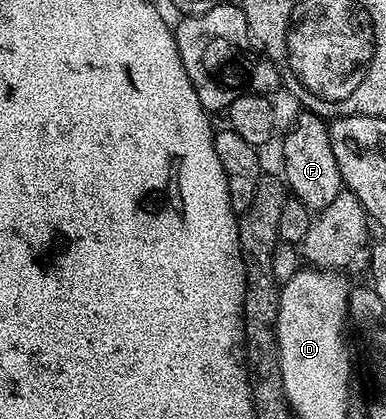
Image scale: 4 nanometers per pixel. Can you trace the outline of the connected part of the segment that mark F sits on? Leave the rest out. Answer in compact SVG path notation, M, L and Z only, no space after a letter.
M306 110L300 113L292 122L291 129L288 130L287 137L281 145L281 176L292 197L298 199L306 208L318 210L329 206L329 202L333 202L333 198L337 198L337 194L344 191L345 185L341 178L341 170L337 166L337 158L333 158L333 146L327 133L328 121Z

